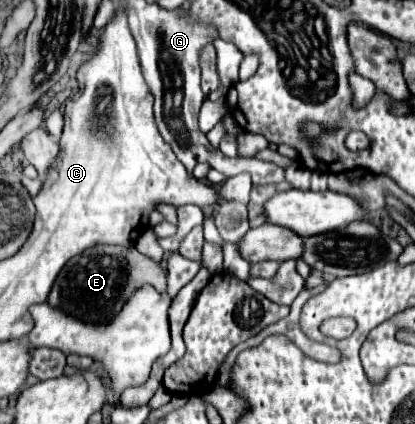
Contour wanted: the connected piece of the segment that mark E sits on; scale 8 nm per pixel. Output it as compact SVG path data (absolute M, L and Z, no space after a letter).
M96 245L72 257L70 263L62 267L50 291L48 303L84 323L106 325L114 319L114 315L118 315L118 311L122 311L126 299L130 299L130 295L134 295L134 291L138 291L142 285L154 285L166 293L168 275L158 261L142 255L136 247L124 249L114 245Z

